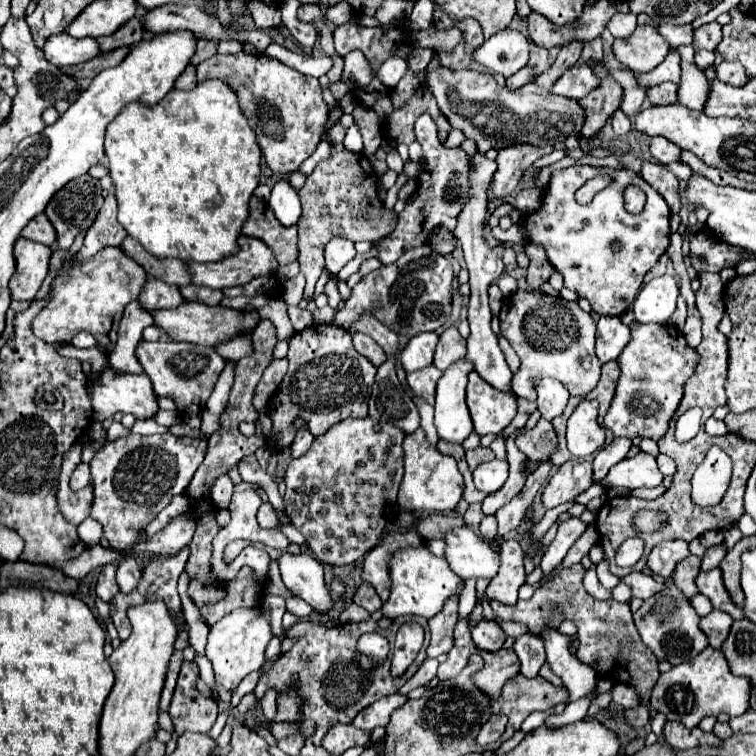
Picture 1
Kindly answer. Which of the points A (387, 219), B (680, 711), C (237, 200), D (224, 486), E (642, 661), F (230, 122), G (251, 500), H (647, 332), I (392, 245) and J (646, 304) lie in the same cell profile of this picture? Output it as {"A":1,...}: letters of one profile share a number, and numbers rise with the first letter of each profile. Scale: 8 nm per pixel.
{"A":1,"B":2,"C":3,"D":4,"E":5,"F":3,"G":6,"H":7,"I":8,"J":9}

